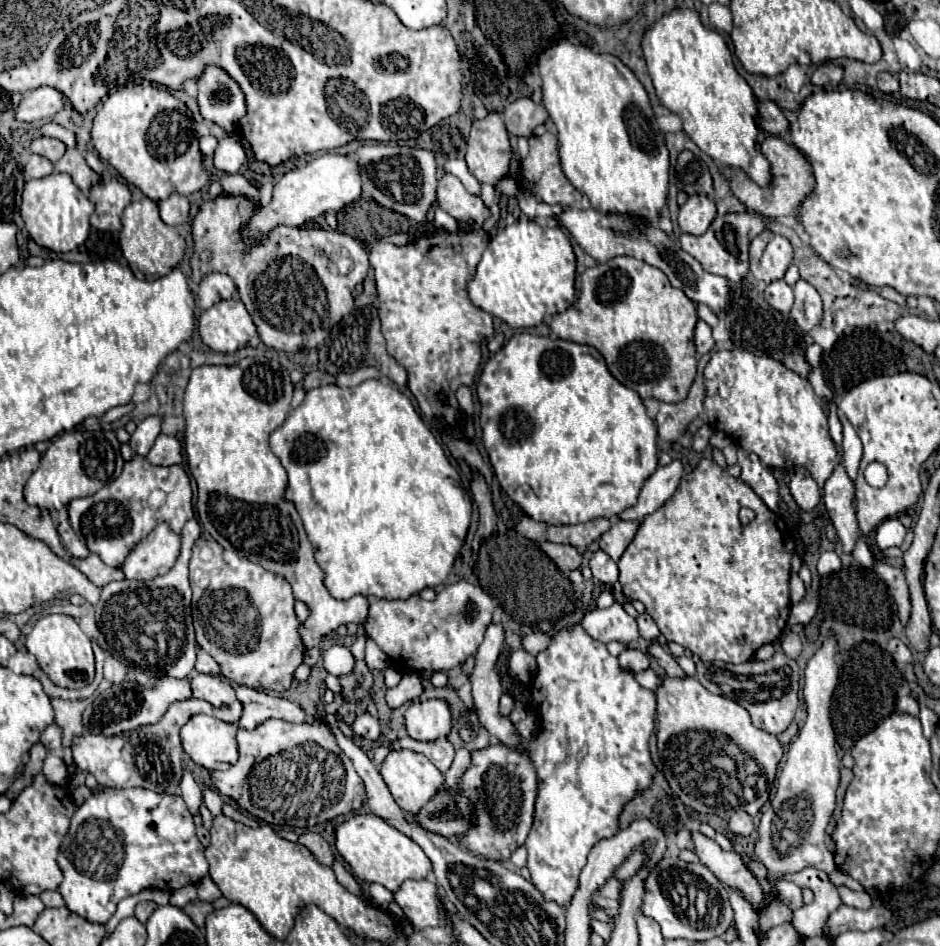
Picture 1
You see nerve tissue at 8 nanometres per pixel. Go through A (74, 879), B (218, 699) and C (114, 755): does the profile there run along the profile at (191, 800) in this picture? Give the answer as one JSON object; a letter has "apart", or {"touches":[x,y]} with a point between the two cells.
{"A":{"touches":[185,804]},"B":"apart","C":{"touches":[179,780]}}

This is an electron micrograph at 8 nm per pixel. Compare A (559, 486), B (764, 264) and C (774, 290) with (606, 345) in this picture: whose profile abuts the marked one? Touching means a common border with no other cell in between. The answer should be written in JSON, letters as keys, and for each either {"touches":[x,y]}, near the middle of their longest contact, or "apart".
{"A":{"touches":[603,359]},"B":"apart","C":"apart"}

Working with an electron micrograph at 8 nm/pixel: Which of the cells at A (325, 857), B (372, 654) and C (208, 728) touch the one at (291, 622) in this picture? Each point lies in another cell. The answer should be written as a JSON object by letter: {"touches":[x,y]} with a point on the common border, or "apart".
{"A":"apart","B":"apart","C":"apart"}

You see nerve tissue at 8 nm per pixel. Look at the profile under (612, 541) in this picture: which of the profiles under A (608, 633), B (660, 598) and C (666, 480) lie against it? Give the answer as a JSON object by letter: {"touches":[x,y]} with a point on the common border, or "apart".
{"A":"apart","B":{"touches":[629,543]},"C":{"touches":[626,520]}}

